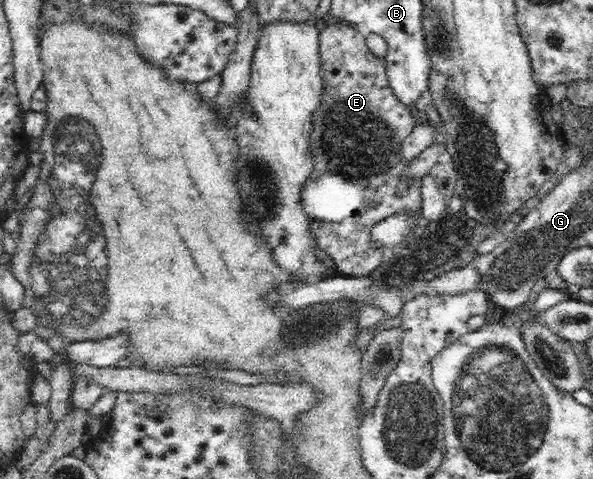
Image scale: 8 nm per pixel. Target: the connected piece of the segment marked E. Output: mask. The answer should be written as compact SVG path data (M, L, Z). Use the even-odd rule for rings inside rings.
M344 21L327 25L319 34L318 40L319 49L321 49L320 81L325 83L325 91L321 91L321 103L319 103L317 111L313 111L312 133L309 135L308 140L308 153L312 157L312 171L300 187L300 205L303 206L304 213L308 221L311 222L309 230L311 230L312 237L315 238L316 245L332 258L333 263L336 265L337 274L363 278L367 277L379 265L383 265L385 261L393 259L393 251L391 249L379 249L377 243L373 241L372 230L374 227L379 222L395 216L395 213L409 213L409 215L419 215L421 213L421 195L419 195L421 187L419 189L417 187L409 189L413 185L413 181L409 181L405 177L405 169L407 169L407 174L409 174L409 161L403 159L401 154L401 151L403 151L402 143L414 131L418 121L416 120L415 112L411 112L390 88L390 80L386 74L386 59L380 59L371 53L367 42L365 42L365 36L359 33L354 25L349 25L344 23Z

